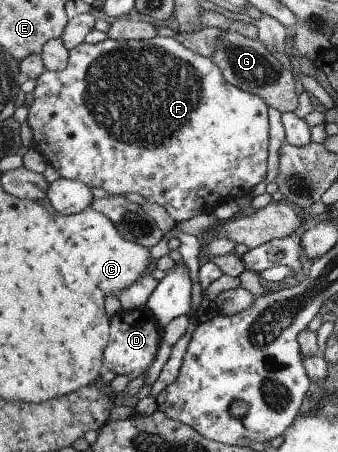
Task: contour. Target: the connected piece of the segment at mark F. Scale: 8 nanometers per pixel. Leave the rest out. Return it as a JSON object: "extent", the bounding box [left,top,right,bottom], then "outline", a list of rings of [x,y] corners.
{"extent":[25,36,268,223],"outline":[[[155,36],[141,41],[112,40],[106,38],[98,43],[80,43],[69,50],[67,64],[62,70],[52,72],[45,70],[37,76],[36,84],[31,90],[29,108],[25,119],[31,132],[32,146],[42,154],[45,161],[59,176],[76,179],[89,188],[102,188],[107,194],[140,194],[148,202],[163,208],[175,223],[188,220],[198,214],[210,214],[224,202],[235,201],[248,195],[252,188],[266,176],[268,158],[268,116],[267,104],[250,92],[232,86],[222,78],[214,62],[205,55],[196,54],[184,48],[171,37]]]}

